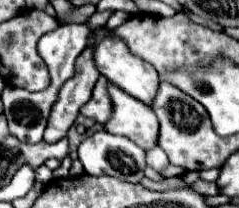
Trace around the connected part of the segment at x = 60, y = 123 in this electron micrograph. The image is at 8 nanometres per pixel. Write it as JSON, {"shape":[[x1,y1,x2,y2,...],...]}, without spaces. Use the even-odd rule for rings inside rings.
{"shape":[[87,47,77,59,75,77,69,79,59,91,59,101,51,111,43,141,57,143,67,135,69,127,75,123,79,109,89,101,97,79,99,79,99,73,93,61,93,53,91,53,91,47]]}

